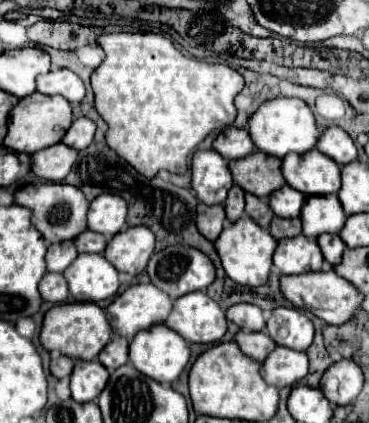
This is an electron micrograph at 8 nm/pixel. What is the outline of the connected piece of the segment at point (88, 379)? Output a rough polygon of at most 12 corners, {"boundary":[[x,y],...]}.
{"boundary":[[77,360],[71,374],[75,402],[103,392],[109,372],[99,360]]}

